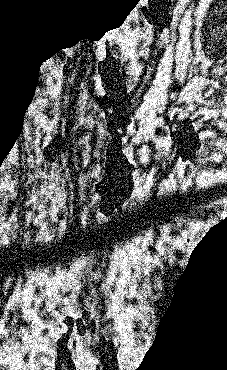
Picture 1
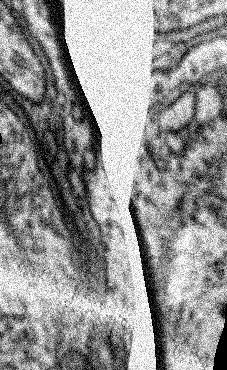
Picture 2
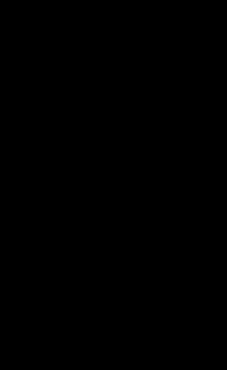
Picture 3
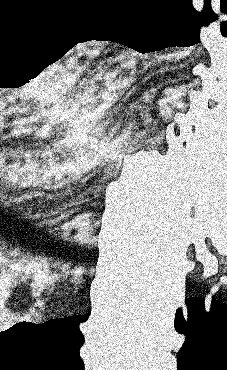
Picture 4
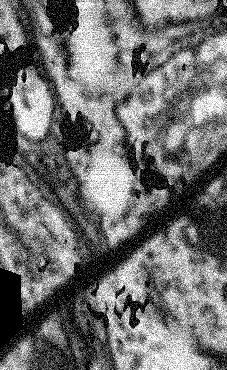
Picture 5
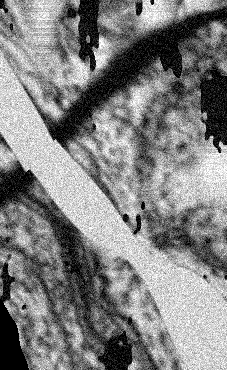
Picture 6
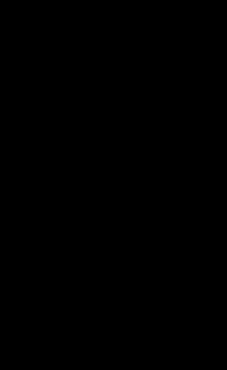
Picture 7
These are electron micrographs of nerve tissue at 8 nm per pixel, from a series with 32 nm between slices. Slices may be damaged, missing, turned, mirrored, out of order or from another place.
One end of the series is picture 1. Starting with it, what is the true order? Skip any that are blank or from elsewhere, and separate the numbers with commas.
1, 2, 4, 5, 6

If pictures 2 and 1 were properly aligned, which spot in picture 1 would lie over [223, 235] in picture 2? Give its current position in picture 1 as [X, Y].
[151, 241]

